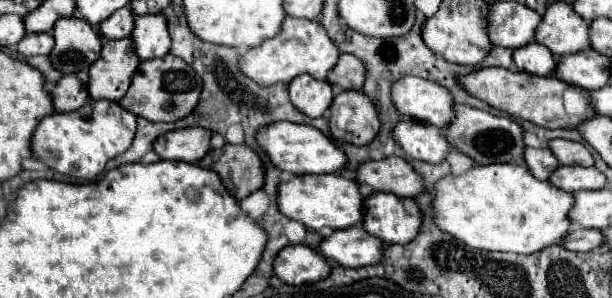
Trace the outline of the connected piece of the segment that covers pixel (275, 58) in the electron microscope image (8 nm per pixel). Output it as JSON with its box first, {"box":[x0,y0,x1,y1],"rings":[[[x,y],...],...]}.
{"box":[241,17,341,85],"rings":[[[287,17],[283,21],[283,33],[263,41],[263,45],[249,49],[241,57],[241,71],[251,77],[253,81],[259,81],[261,85],[273,85],[273,83],[289,83],[297,75],[309,73],[311,77],[327,79],[327,73],[337,65],[341,51],[337,45],[329,39],[325,27],[319,21],[311,19],[299,19],[299,17]]]}

